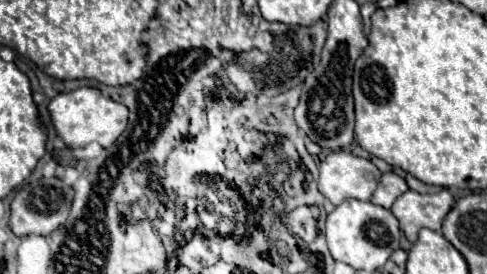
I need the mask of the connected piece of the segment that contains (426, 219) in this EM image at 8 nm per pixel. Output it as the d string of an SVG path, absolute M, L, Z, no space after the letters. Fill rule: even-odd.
M406 190L394 204L392 214L400 222L400 230L406 234L410 242L418 240L418 232L422 228L440 230L446 214L454 206L456 198L450 190L440 190L434 194L420 194L414 190Z

